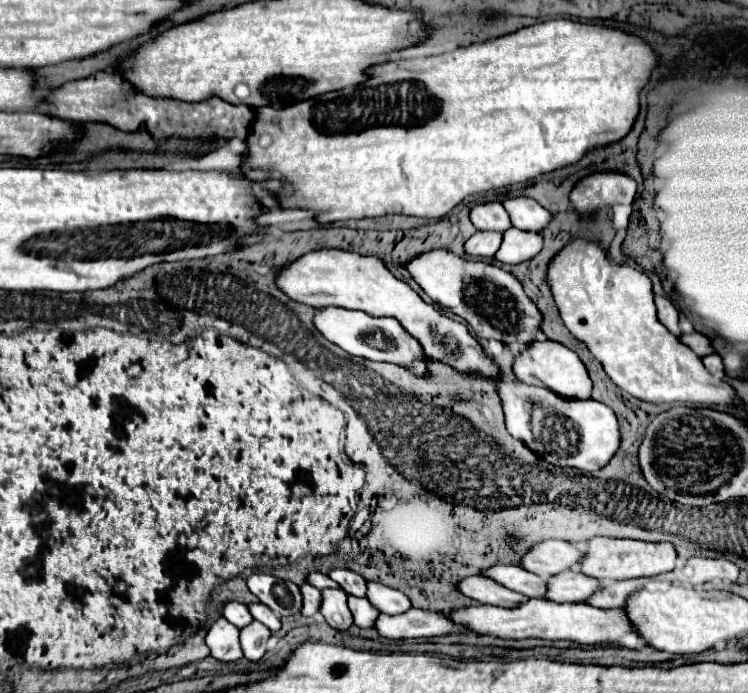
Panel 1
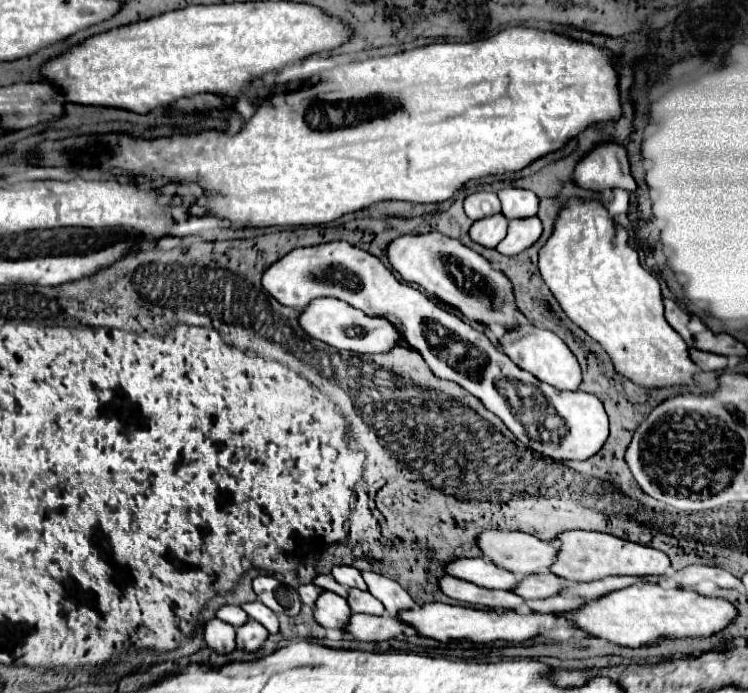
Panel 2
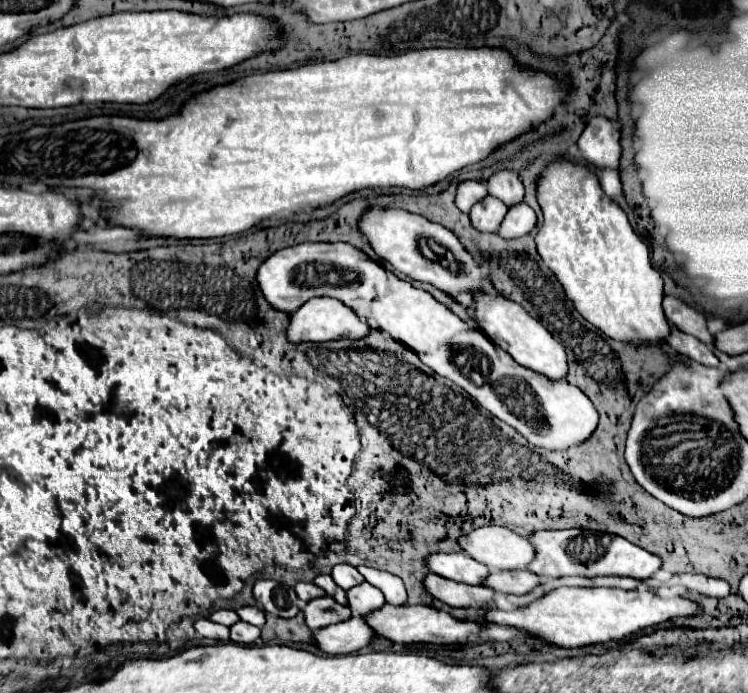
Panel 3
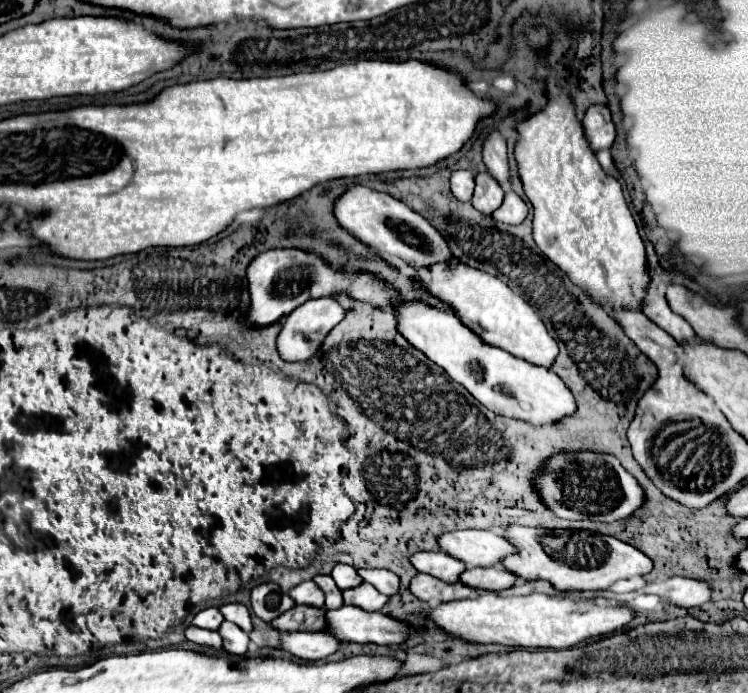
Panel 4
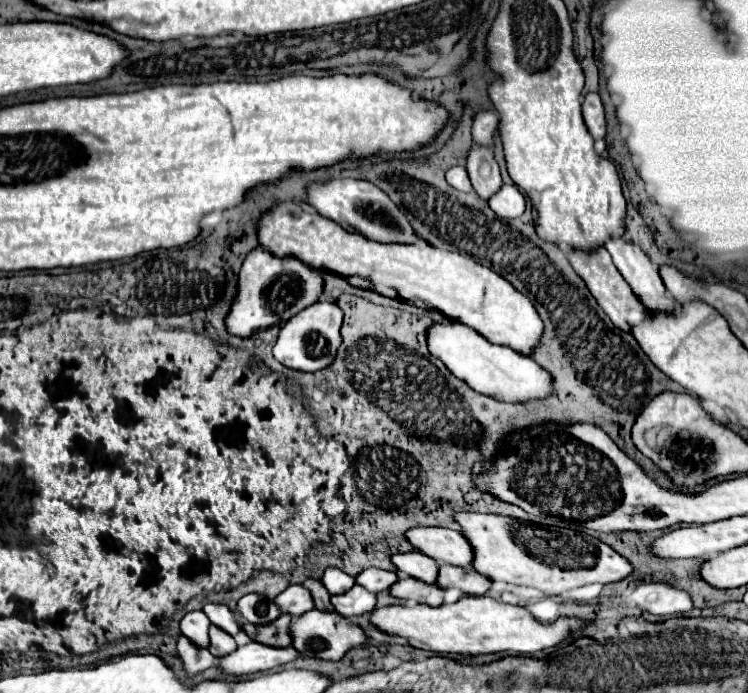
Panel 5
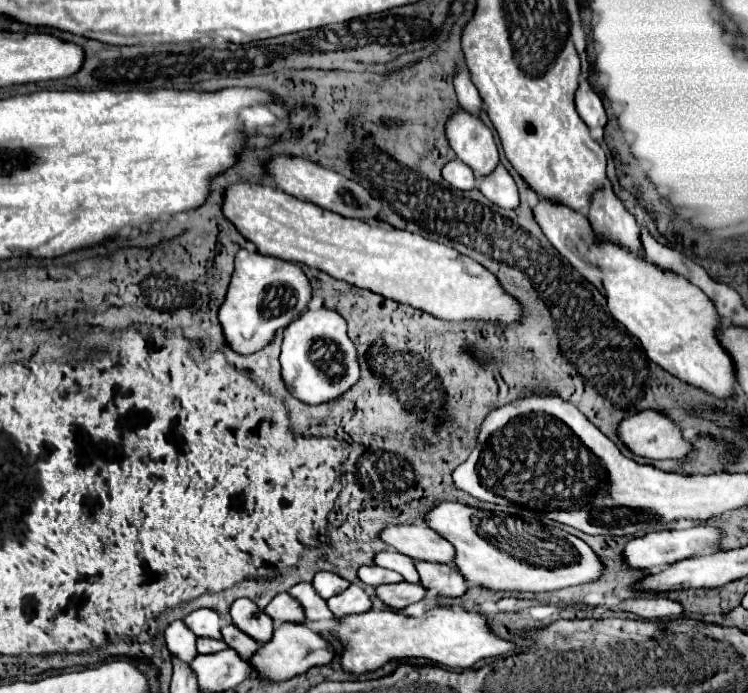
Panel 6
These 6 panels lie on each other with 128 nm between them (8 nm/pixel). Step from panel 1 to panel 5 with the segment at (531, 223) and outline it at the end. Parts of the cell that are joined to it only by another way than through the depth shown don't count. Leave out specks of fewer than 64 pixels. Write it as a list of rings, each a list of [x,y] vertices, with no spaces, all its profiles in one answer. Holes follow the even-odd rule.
[[[492,108],[476,110],[472,116],[472,138],[492,148],[492,134],[498,130],[498,116]]]

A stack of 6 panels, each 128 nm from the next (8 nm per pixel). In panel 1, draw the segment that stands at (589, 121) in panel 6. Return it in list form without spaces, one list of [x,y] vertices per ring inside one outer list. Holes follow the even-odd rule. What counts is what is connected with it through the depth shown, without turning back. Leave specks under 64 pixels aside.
[[[594,172],[576,182],[570,200],[580,214],[588,216],[590,212],[598,212],[606,206],[610,208],[614,204],[632,204],[636,190],[636,180],[624,172]]]

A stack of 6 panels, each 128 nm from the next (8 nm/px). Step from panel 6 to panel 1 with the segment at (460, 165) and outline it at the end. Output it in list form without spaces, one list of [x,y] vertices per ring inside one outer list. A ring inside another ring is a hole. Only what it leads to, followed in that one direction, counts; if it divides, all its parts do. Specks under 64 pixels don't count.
[[[486,202],[486,204],[476,204],[470,210],[470,220],[478,230],[494,230],[494,232],[504,232],[512,226],[508,212],[500,202]]]

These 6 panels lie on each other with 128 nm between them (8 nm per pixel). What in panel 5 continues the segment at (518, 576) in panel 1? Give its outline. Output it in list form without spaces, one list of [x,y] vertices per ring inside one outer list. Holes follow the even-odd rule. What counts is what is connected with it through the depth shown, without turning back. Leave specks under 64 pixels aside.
[[[406,552],[406,554],[394,554],[390,556],[390,562],[396,566],[400,576],[410,576],[416,580],[422,580],[426,584],[436,582],[436,562],[428,560],[428,556],[420,552]]]

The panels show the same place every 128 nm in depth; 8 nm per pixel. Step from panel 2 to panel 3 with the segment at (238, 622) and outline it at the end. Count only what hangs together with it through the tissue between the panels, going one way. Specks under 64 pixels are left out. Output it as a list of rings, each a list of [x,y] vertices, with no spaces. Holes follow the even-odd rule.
[[[216,610],[216,612],[212,612],[212,614],[208,616],[208,620],[216,622],[216,624],[232,626],[232,624],[234,624],[234,622],[238,622],[240,618],[236,616],[236,612],[234,612],[234,610]]]

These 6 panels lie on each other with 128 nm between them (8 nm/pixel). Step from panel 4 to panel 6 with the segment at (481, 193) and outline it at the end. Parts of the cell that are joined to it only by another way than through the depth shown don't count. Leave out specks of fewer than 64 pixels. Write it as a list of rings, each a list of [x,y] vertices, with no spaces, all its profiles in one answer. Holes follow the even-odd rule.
[[[466,110],[452,112],[444,124],[444,134],[456,156],[478,176],[492,172],[498,164],[498,150],[490,128],[480,116]]]

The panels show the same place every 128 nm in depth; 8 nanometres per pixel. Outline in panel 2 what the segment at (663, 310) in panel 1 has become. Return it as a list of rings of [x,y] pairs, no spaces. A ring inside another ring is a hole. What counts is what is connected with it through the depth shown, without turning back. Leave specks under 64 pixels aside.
[[[664,300],[664,308],[666,308],[666,320],[668,324],[686,340],[694,340],[694,336],[688,330],[688,322],[690,322],[690,314],[676,302],[676,300]]]

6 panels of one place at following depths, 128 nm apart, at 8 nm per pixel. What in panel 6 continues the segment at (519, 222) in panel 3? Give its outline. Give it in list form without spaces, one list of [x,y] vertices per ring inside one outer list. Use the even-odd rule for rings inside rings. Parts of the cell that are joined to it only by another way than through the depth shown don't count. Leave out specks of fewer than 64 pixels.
[[[502,164],[486,176],[478,176],[478,190],[500,208],[516,208],[520,204],[516,182]]]

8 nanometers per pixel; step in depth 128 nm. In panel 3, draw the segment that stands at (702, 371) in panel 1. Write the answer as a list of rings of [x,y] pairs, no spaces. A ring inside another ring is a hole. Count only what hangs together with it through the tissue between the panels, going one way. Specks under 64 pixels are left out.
[[[558,158],[538,174],[536,198],[544,216],[544,222],[536,234],[538,254],[542,256],[544,264],[548,264],[548,268],[556,274],[576,310],[588,318],[590,324],[616,340],[640,344],[666,340],[668,328],[672,326],[662,312],[662,276],[652,268],[648,246],[636,236],[626,212],[602,192],[596,174],[584,164]]]

